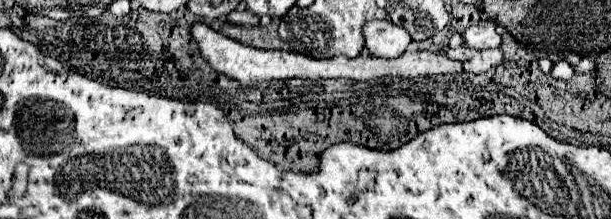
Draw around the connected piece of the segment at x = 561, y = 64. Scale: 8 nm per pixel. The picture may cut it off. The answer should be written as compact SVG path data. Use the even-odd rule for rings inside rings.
M559 59L559 61L553 65L551 75L553 75L555 79L571 79L571 77L575 75L575 69L571 67L571 63L569 63L567 59Z

